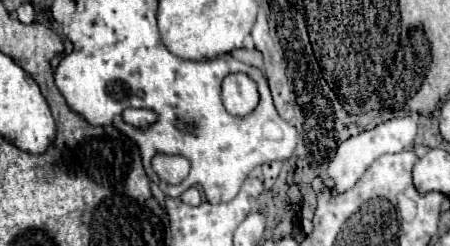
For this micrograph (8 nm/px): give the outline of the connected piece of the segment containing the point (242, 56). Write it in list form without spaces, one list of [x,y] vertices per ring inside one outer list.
[[[241,48],[241,50],[233,50],[231,56],[237,58],[237,60],[241,60],[241,62],[245,62],[245,64],[249,64],[249,66],[263,68],[263,56],[261,56],[261,52],[257,52],[257,50],[243,50],[243,48]]]

